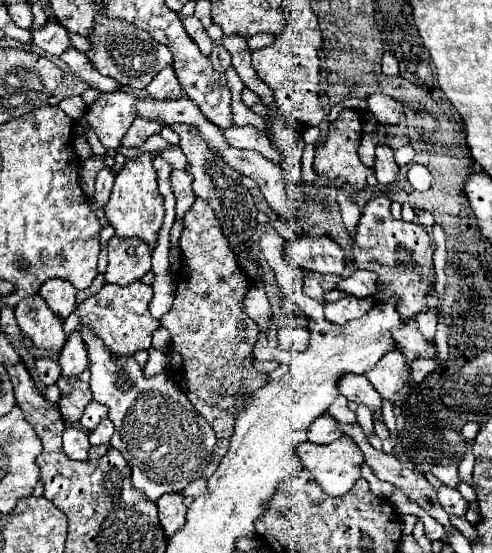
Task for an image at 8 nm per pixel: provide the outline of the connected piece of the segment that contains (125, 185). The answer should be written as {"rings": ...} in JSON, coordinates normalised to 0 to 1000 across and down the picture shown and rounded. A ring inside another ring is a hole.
{"rings":[[[295,275],[258,286],[242,315],[234,318],[234,336],[226,344],[222,365],[213,369],[213,391],[246,430],[278,427],[315,448],[319,420],[331,405],[331,354],[319,344],[319,307],[311,304],[311,275]]]}

